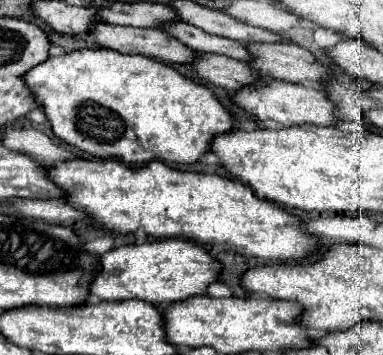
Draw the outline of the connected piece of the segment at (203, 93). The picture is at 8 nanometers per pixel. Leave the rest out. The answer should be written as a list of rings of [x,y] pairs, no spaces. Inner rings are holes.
[[[76,50],[64,56],[50,56],[44,64],[26,72],[26,84],[40,100],[52,130],[66,144],[82,152],[108,160],[122,160],[126,164],[146,164],[150,160],[196,164],[208,150],[216,136],[238,128],[232,112],[220,104],[214,92],[186,76],[172,66],[144,56],[128,56],[116,50]]]

